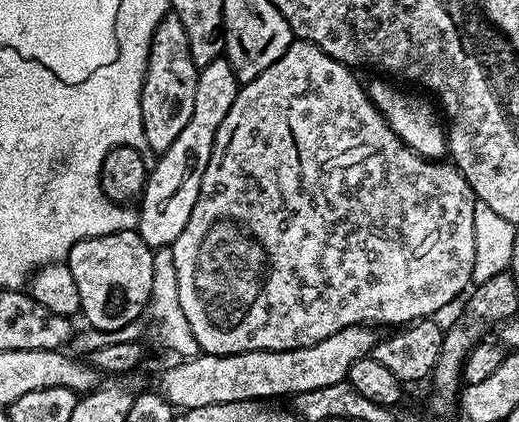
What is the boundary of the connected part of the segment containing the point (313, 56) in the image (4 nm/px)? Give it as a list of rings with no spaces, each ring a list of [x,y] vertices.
[[[296,39],[288,51],[272,63],[272,67],[256,75],[256,79],[245,82],[239,88],[232,107],[228,107],[228,115],[224,115],[224,123],[220,123],[220,131],[216,131],[196,207],[192,207],[192,215],[188,215],[188,227],[180,231],[180,239],[176,239],[172,246],[180,307],[201,352],[240,354],[249,349],[288,351],[320,343],[320,339],[328,339],[328,335],[336,335],[336,331],[344,331],[344,327],[353,325],[405,327],[411,321],[433,318],[438,315],[434,313],[467,292],[476,251],[472,231],[476,198],[470,184],[453,164],[427,159],[412,152],[388,127],[382,112],[370,101],[369,92],[353,75],[347,66],[320,51],[320,47]]]

